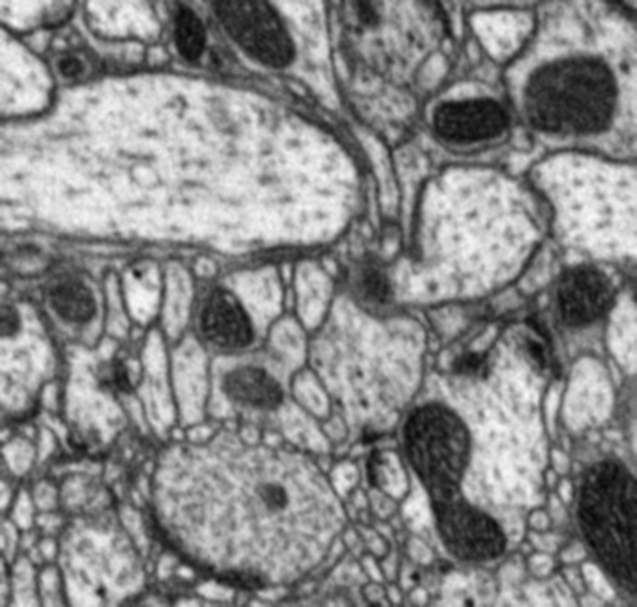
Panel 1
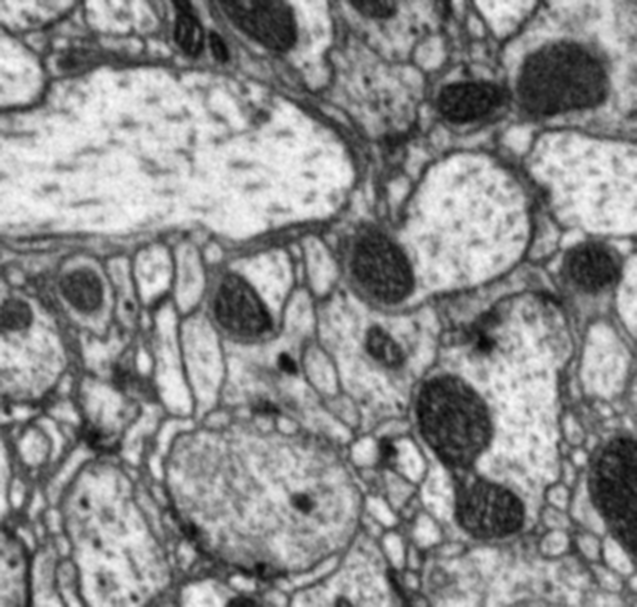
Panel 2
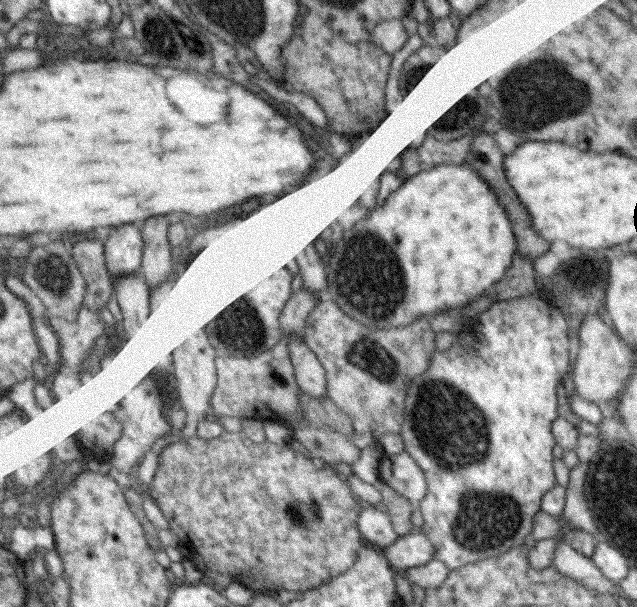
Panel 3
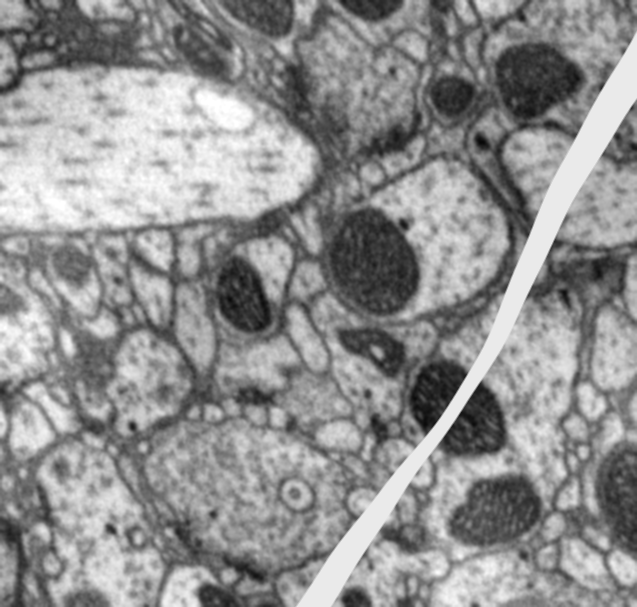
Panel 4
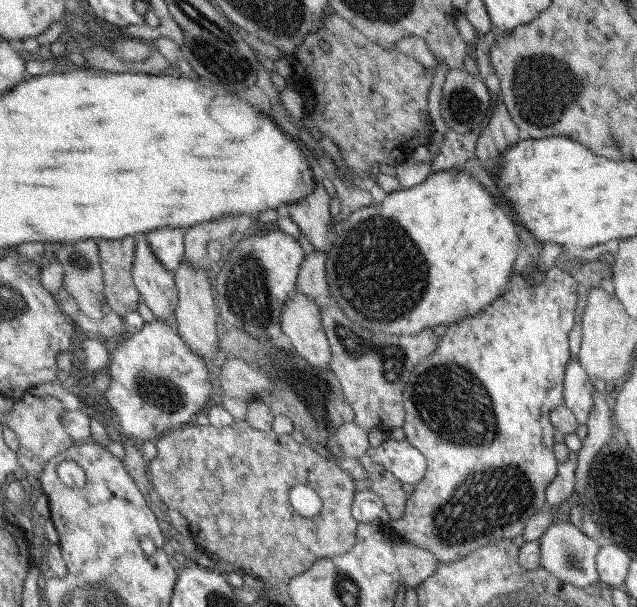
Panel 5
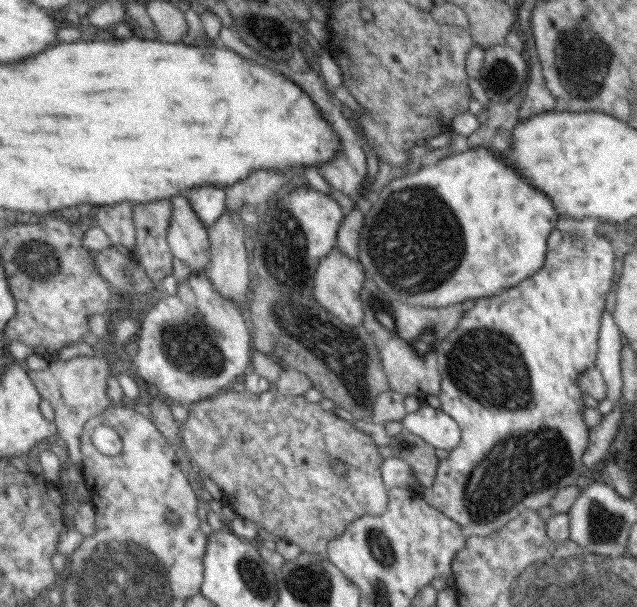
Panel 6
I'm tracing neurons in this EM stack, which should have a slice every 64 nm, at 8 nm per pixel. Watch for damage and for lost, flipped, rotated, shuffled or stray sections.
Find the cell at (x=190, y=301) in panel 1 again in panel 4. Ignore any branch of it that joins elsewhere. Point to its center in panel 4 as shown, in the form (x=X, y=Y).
(x=188, y=249)

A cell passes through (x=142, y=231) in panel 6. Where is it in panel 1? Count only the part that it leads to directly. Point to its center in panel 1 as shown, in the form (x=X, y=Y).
(x=119, y=324)

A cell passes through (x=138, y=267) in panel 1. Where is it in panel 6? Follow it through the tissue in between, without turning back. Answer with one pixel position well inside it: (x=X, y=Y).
(x=209, y=202)

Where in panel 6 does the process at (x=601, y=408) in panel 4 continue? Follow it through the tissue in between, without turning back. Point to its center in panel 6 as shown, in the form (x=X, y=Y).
(x=608, y=363)

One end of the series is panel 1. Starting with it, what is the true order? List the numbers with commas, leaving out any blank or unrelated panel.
1, 2, 3, 4, 5, 6

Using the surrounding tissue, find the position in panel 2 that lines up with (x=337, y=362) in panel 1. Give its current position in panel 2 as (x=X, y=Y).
(x=349, y=347)

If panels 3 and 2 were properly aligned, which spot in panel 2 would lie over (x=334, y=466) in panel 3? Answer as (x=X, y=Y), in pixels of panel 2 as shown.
(x=339, y=452)

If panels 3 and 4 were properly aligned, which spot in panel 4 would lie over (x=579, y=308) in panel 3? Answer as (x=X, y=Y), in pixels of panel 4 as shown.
(x=595, y=304)

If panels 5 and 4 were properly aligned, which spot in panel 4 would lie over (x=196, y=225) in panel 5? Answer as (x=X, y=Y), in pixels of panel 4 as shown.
(x=189, y=221)

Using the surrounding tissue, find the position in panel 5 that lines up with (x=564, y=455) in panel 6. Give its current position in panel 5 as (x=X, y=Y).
(x=529, y=486)

